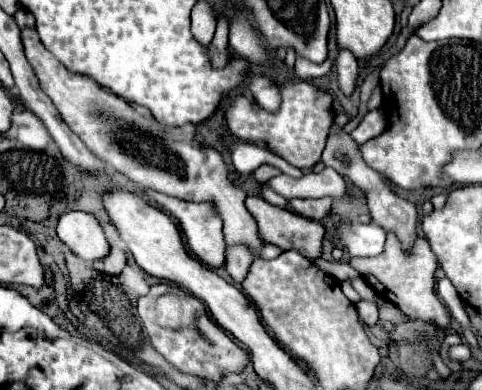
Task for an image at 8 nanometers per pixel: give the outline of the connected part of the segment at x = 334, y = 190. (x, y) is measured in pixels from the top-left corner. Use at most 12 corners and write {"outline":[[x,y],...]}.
{"outline":[[325,167],[301,179],[277,175],[265,183],[285,199],[345,197],[343,177]]}

